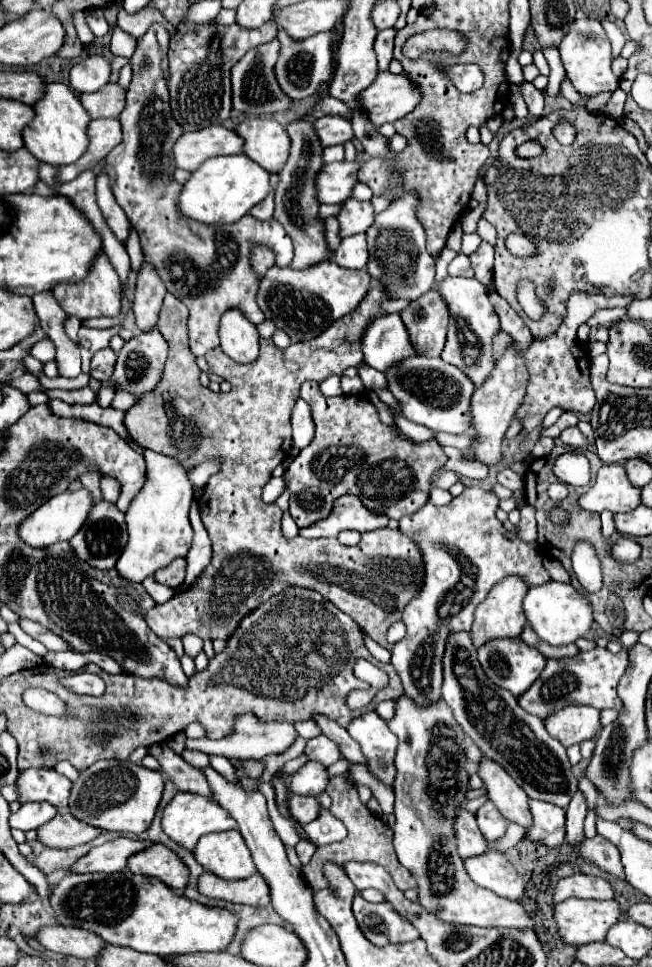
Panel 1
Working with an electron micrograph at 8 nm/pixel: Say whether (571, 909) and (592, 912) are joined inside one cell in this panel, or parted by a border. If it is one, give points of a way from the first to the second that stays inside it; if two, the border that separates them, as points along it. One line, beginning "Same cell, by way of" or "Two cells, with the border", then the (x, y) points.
Same cell, by way of (582, 911)

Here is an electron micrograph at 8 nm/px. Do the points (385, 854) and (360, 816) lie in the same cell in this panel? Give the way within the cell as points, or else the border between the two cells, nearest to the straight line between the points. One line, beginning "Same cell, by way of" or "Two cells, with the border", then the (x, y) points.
Same cell, by way of (374, 837)

